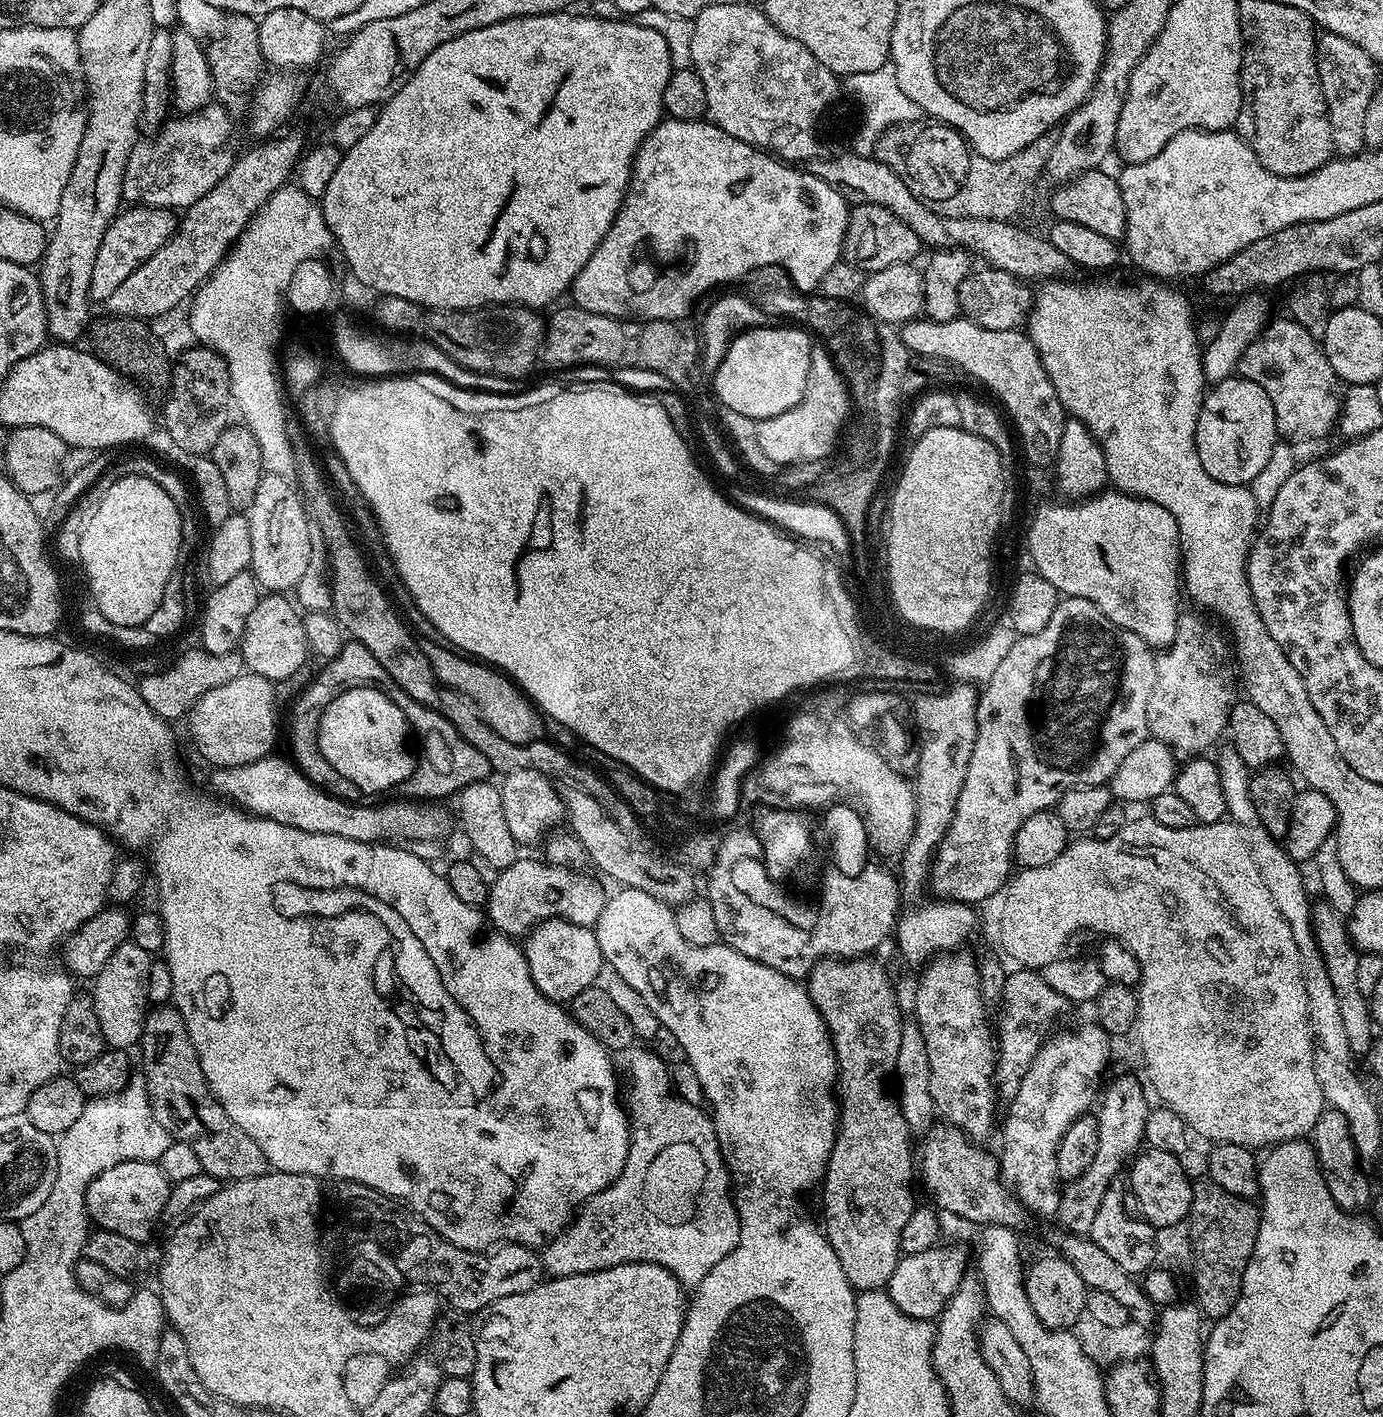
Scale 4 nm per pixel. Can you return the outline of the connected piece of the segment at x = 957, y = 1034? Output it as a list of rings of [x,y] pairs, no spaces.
[[[958,954],[933,959],[923,969],[925,972],[920,980],[920,993],[916,996],[914,1018],[926,1042],[926,1058],[930,1058],[930,1098],[935,1111],[939,1115],[941,1112],[948,1119],[945,1121],[957,1132],[963,1132],[973,1142],[981,1142],[991,1134],[992,1123],[996,1120],[998,1093],[994,1087],[994,1032],[990,1020],[984,1017],[986,1003],[979,992],[977,961],[954,955]]]

